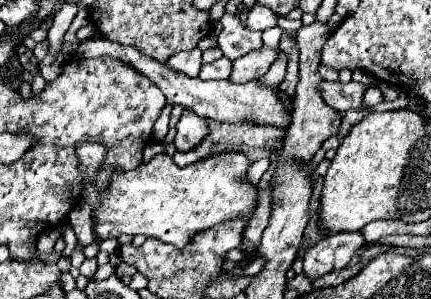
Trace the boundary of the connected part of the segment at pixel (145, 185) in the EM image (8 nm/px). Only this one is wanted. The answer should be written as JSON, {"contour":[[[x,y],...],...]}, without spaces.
{"contour":[[[218,152],[214,156],[208,156],[208,160],[198,160],[184,168],[178,168],[168,154],[156,154],[148,164],[136,170],[114,172],[106,194],[100,196],[100,208],[92,212],[92,216],[96,218],[96,234],[98,238],[118,238],[120,234],[144,234],[174,244],[176,248],[186,248],[186,244],[190,244],[190,240],[198,232],[206,232],[206,228],[212,228],[214,224],[236,218],[248,222],[250,216],[254,216],[254,208],[258,206],[258,184],[246,180],[248,168],[250,160],[242,156],[242,152]]]}

